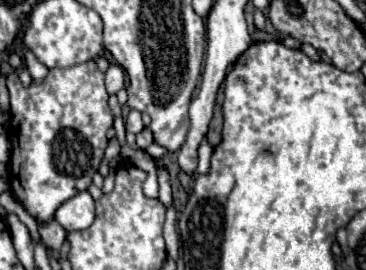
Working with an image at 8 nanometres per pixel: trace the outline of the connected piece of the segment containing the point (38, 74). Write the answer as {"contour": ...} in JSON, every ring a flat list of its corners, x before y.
{"contour":[[26,52,26,54,24,54,24,60,26,60,26,68,28,68,30,76,32,76,32,82,34,82,34,84,42,84,42,80,44,80,46,74,48,74,48,68,44,68,44,64,40,64,40,62,32,56,32,52]]}

